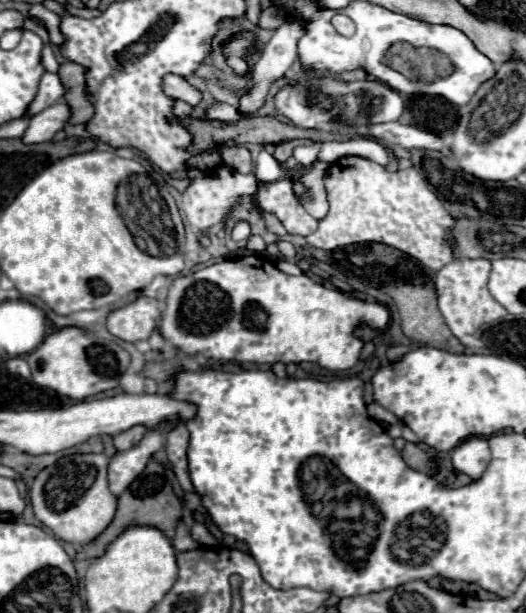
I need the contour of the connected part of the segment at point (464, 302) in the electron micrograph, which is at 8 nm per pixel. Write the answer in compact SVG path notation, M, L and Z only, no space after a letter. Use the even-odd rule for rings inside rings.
M464 259L464 261L452 261L448 263L438 275L436 275L436 295L438 295L438 307L440 313L454 333L454 337L462 339L464 335L472 335L482 325L498 323L506 317L506 309L488 293L486 281L490 273L490 261L488 259Z

